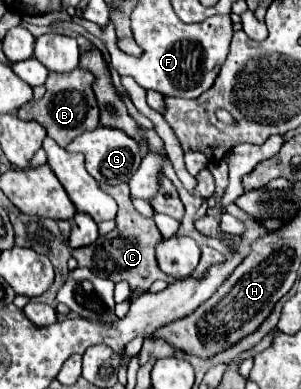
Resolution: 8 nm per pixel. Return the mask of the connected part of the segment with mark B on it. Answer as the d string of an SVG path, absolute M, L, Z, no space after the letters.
M75 68L69 74L51 72L45 82L45 88L47 88L45 96L41 100L31 100L25 106L21 106L17 116L21 120L39 122L47 130L47 136L65 148L75 136L99 126L99 106L91 90L91 84L93 84L93 76L81 68Z

